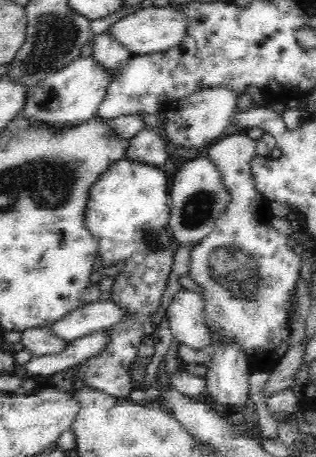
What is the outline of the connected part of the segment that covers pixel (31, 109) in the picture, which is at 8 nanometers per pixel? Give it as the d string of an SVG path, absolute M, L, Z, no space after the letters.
M93 57L73 59L67 67L51 72L51 75L26 89L23 115L39 123L50 123L50 127L75 127L76 124L85 123L87 119L97 116L98 107L114 77L113 71L106 71Z

